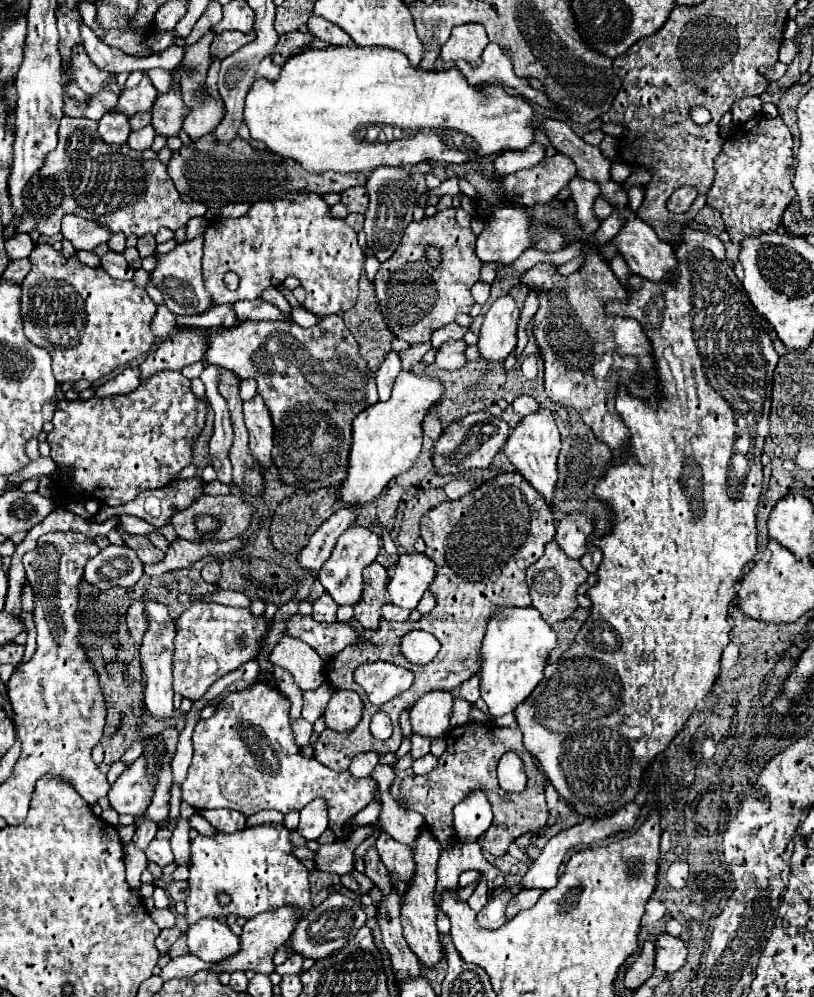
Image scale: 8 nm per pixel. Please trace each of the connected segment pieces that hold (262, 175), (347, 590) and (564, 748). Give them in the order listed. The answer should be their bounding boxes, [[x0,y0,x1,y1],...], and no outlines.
[[167,135,367,209],[319,525,379,605],[515,229,779,819]]

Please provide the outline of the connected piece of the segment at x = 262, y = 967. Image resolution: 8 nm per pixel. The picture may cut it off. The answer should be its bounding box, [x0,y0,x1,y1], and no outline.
[213,905,303,975]

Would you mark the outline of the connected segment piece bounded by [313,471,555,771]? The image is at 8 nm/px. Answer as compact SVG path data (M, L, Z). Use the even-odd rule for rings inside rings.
M509 471L485 481L481 487L463 495L459 501L445 501L443 505L431 509L431 513L423 515L421 537L427 545L425 555L433 559L437 565L437 575L429 589L437 597L437 607L431 613L423 615L421 621L417 623L411 621L393 623L383 619L379 631L367 631L357 621L349 621L359 629L359 635L365 641L349 645L327 663L327 681L331 683L333 689L349 689L359 693L359 697L365 703L365 711L361 723L355 729L347 733L325 729L319 735L317 743L313 745L313 757L319 763L327 765L333 771L345 771L351 763L351 757L355 757L357 753L363 751L377 751L379 755L389 751L395 753L403 739L399 727L399 715L405 707L411 707L411 703L415 703L421 695L433 689L451 691L459 687L463 681L467 681L471 675L479 673L481 641L487 631L487 621L499 609L531 605L529 589L525 583L525 571L543 555L545 545L555 537L555 523L543 523L545 515L551 517L551 513L547 511L549 505L543 501L543 495L537 493L519 471ZM413 629L429 631L441 643L441 651L429 665L423 667L413 665L399 651L401 637ZM371 661L391 661L399 667L411 669L415 675L411 689L391 699L383 707L371 705L365 697L365 691L353 681L355 667ZM379 709L389 713L395 725L395 733L387 741L377 741L369 733L369 721Z

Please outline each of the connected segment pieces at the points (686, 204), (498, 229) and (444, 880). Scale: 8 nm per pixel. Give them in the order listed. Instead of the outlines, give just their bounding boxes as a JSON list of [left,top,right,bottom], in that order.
[[667,186,697,214],[477,207,529,263],[437,841,499,891]]

